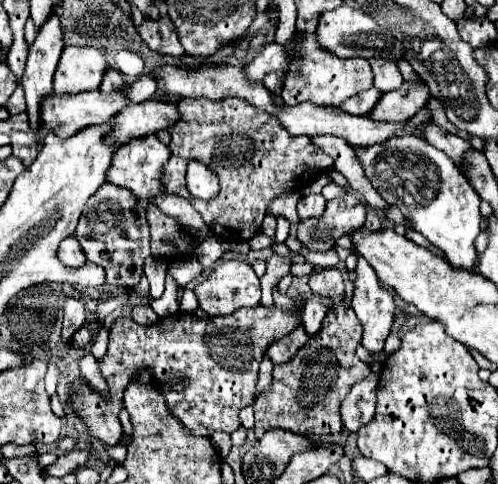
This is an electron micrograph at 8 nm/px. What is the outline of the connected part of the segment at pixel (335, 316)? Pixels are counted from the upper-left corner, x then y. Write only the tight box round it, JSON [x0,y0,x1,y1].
[253,267,371,437]

